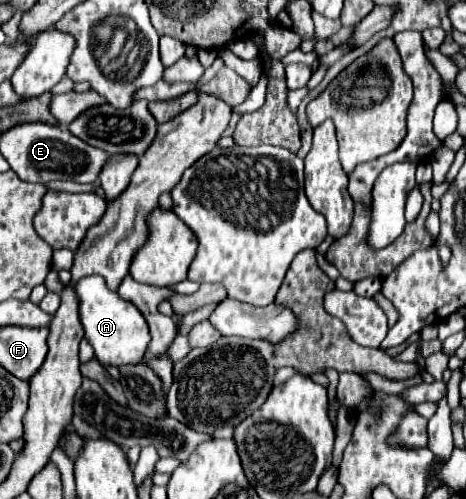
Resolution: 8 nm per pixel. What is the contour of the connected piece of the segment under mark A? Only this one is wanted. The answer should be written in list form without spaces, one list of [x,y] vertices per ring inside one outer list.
[[[61,270],[58,276],[63,286],[73,286],[79,298],[79,318],[85,330],[85,338],[95,348],[97,360],[101,364],[111,364],[117,368],[125,364],[143,364],[151,336],[139,308],[133,302],[123,300],[117,292],[109,290],[101,276],[85,276],[75,284],[71,282],[70,271]]]

